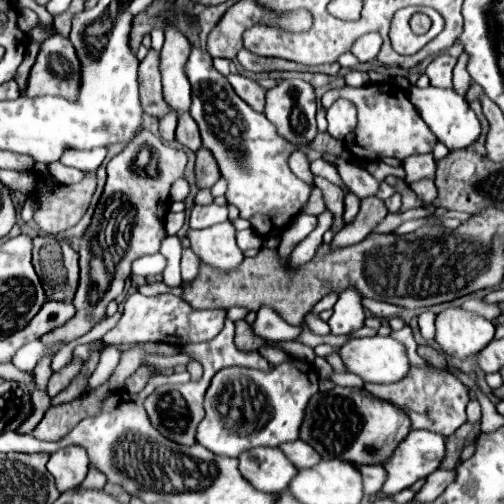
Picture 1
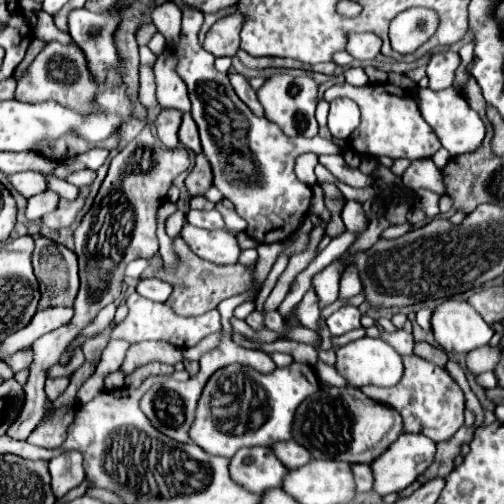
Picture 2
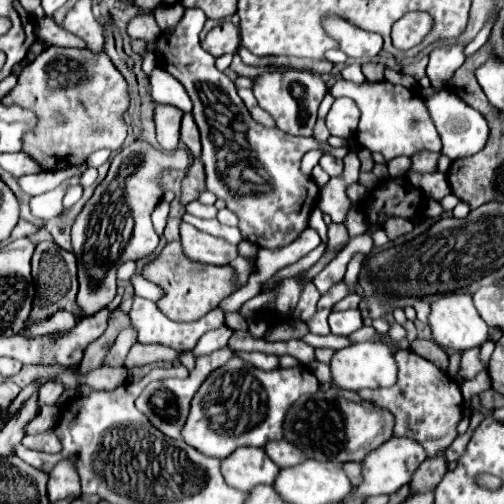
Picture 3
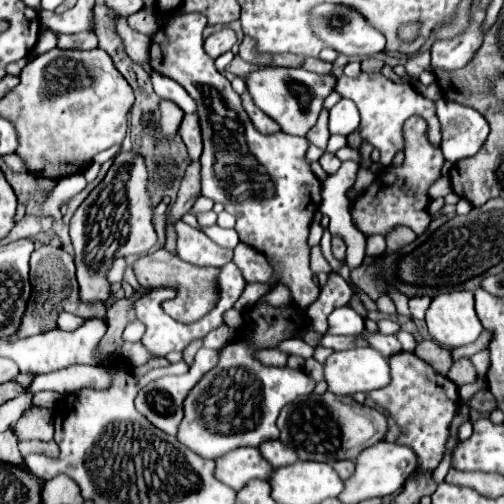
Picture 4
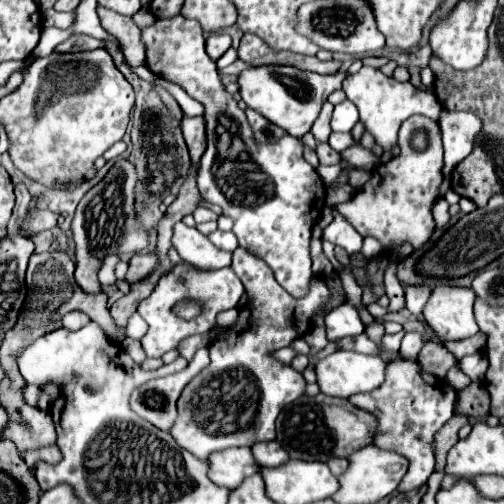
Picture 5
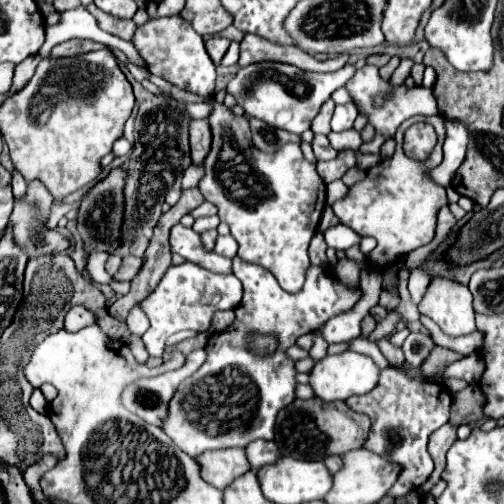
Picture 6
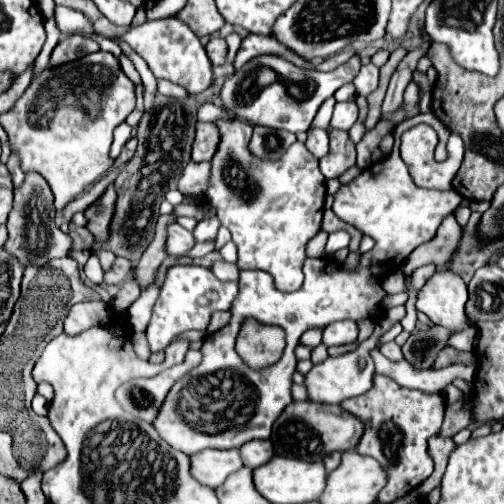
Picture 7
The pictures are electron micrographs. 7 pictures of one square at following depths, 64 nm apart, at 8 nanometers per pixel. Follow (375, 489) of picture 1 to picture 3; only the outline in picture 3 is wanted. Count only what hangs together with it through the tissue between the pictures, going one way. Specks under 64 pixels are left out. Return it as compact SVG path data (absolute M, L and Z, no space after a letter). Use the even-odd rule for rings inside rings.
M348 462L348 464L344 464L344 470L348 472L348 478L352 480L352 484L358 488L362 484L362 464Z

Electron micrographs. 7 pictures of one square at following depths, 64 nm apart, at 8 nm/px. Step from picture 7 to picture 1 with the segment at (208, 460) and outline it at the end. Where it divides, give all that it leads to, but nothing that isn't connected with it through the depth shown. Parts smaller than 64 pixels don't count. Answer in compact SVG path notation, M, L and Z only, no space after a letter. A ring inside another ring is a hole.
M252 448L252 452L240 454L240 472L244 472L244 478L262 492L282 492L288 488L290 480L298 474L298 468L286 458L280 448Z

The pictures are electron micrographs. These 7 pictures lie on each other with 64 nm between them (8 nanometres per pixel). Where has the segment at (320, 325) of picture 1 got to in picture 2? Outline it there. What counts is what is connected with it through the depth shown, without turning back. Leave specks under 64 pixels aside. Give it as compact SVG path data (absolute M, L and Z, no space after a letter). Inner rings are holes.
M310 288L304 300L298 304L298 320L302 326L320 332L320 308L318 308L318 296Z

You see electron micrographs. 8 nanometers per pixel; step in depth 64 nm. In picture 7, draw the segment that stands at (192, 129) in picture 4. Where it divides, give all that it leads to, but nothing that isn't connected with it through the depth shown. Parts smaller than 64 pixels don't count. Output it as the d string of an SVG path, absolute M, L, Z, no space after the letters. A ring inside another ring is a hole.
M198 122L196 124L196 138L192 144L192 160L204 162L212 158L212 152L216 152L216 140L218 132L212 122Z

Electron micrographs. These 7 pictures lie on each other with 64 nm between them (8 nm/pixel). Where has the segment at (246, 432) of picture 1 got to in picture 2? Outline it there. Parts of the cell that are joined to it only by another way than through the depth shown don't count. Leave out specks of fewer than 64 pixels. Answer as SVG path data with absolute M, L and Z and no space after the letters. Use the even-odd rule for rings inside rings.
M292 362L290 366L276 368L272 374L230 364L214 372L208 380L190 428L190 438L206 452L224 458L232 458L246 446L272 446L282 440L292 440L296 408L318 388L318 374L308 364Z

